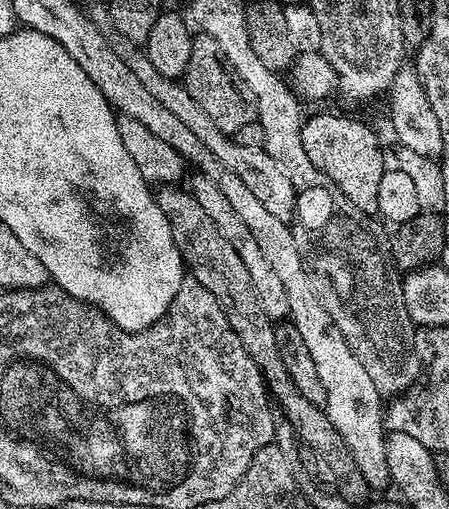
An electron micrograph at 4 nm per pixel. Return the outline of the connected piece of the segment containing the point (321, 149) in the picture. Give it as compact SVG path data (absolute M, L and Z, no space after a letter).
M313 115L302 122L301 136L303 149L307 149L307 157L311 157L311 165L343 189L343 197L347 197L351 205L359 205L359 209L370 213L376 212L379 181L383 181L383 173L387 169L376 133L367 124L348 119L345 115Z

